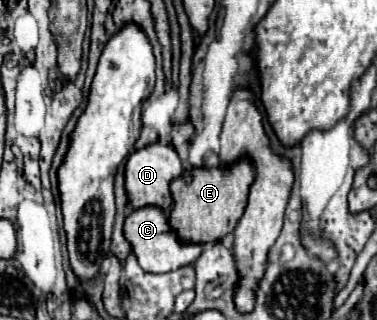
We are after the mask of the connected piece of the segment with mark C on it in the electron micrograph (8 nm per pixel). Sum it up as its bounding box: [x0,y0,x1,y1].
[124,207,202,273]

